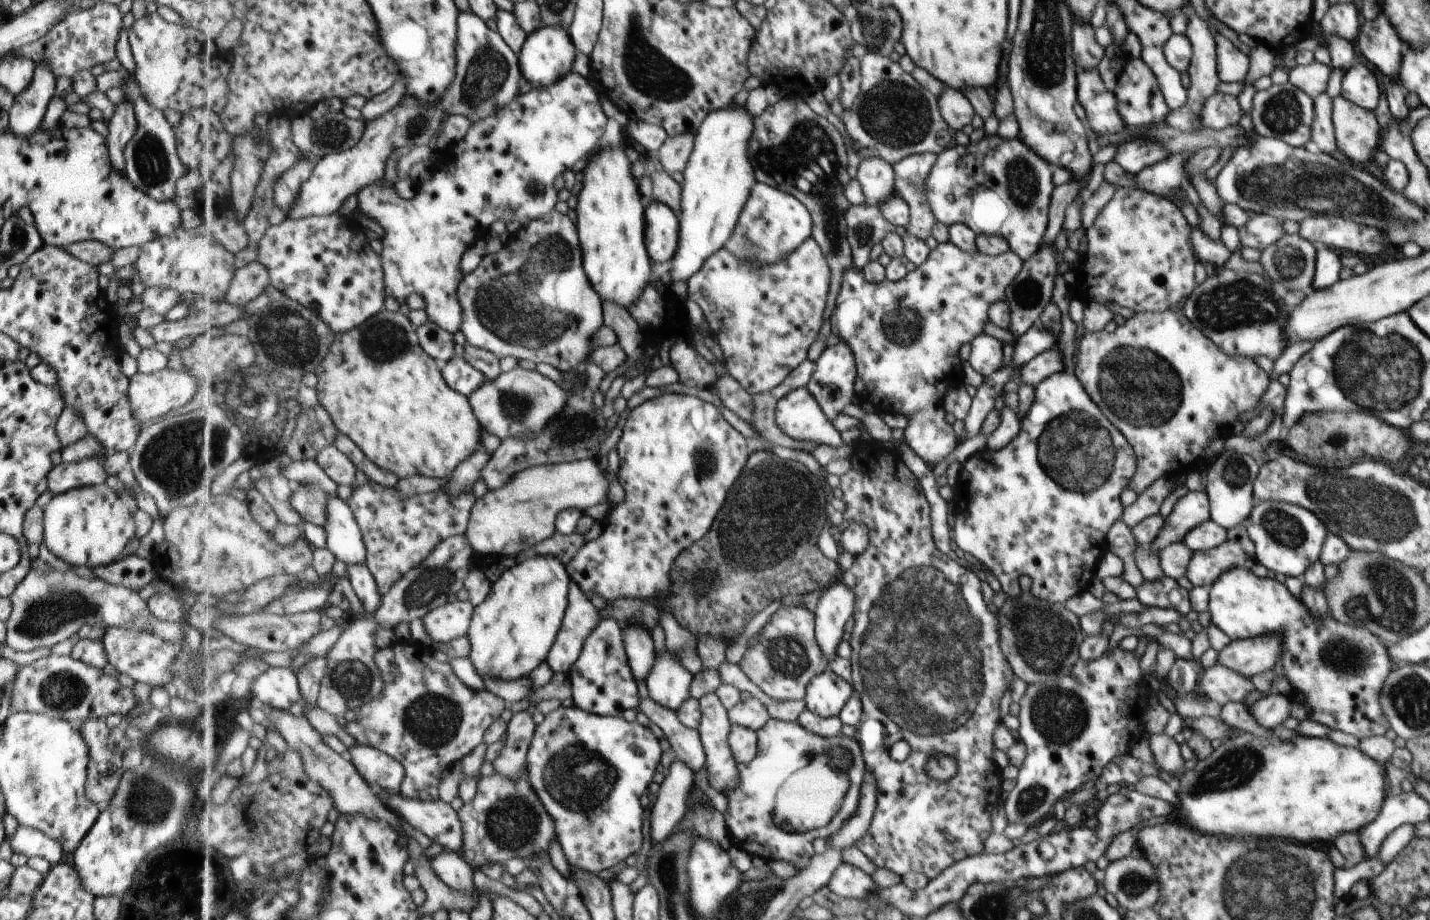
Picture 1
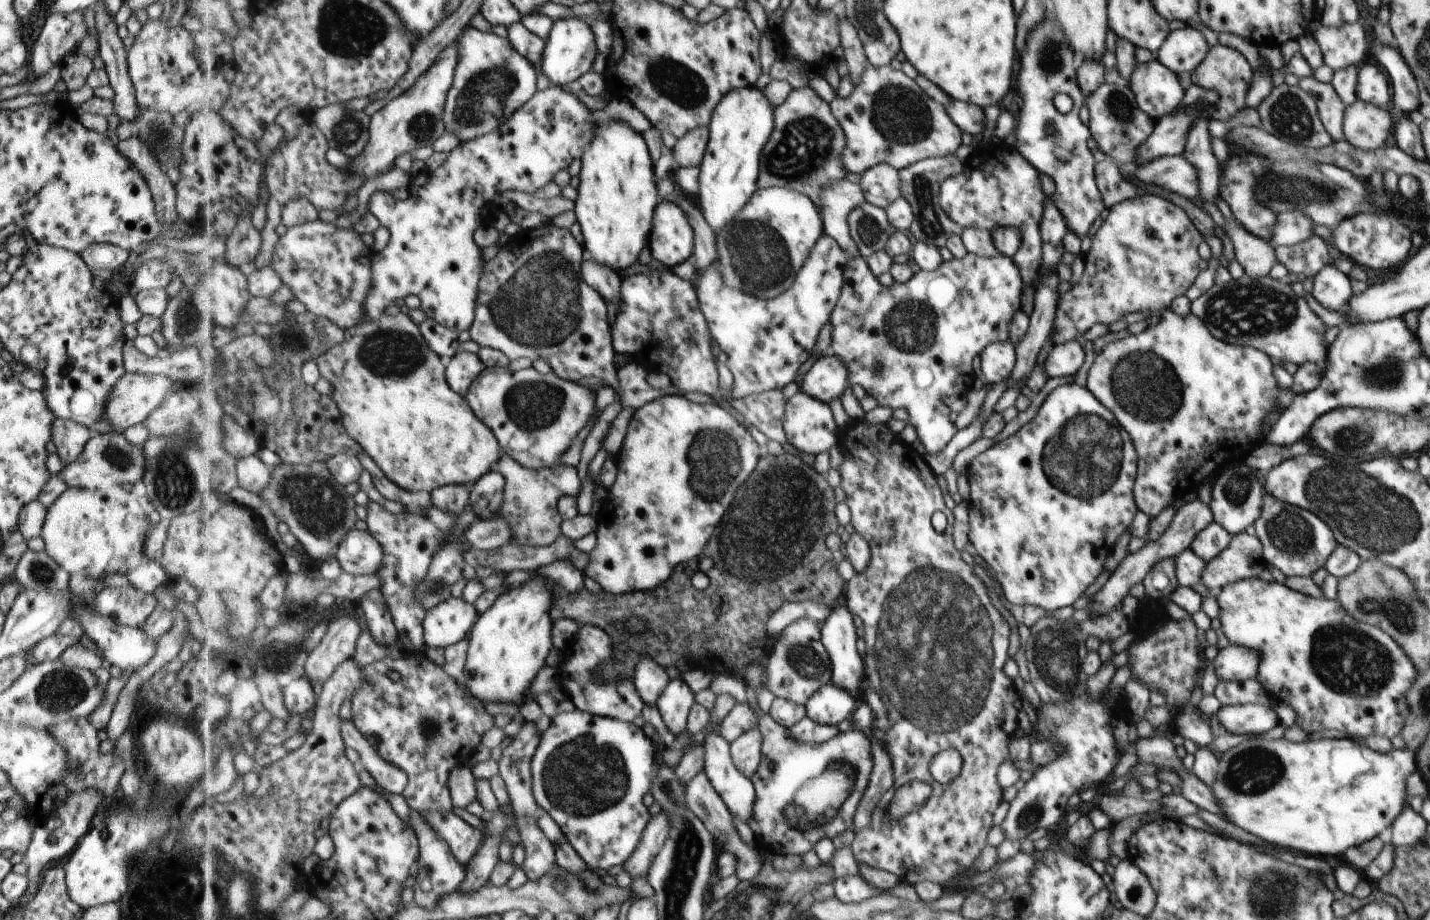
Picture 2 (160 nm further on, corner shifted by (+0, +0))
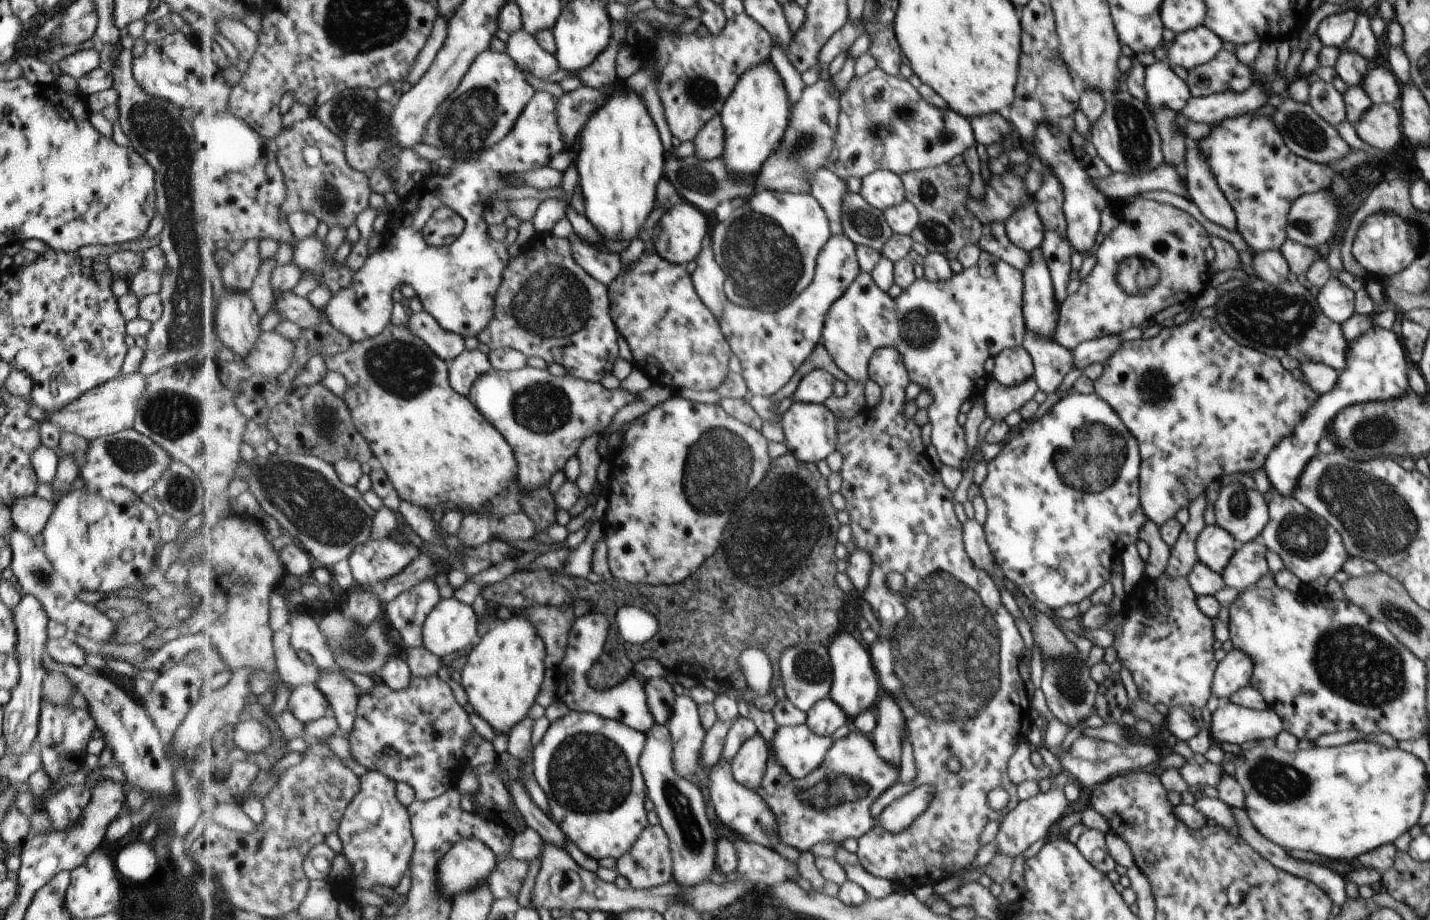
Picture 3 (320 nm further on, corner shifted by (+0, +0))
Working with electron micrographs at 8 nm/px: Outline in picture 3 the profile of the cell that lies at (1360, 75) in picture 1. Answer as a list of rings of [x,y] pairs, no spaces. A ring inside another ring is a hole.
[[[1370,65],[1366,75],[1362,78],[1360,87],[1372,104],[1395,104],[1399,96],[1399,84],[1395,76],[1383,66]]]

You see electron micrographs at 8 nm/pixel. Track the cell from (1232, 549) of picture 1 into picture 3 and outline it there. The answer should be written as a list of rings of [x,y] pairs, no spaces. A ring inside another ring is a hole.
[[[1257,542],[1237,545],[1228,565],[1220,574],[1225,586],[1238,591],[1253,587],[1261,576],[1269,572],[1263,557],[1265,550],[1266,547]]]

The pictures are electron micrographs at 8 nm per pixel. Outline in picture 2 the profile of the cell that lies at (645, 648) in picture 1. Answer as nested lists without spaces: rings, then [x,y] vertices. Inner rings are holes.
[[[644,659],[631,669],[634,685],[647,705],[658,703],[659,697],[670,683],[665,667],[653,660]]]

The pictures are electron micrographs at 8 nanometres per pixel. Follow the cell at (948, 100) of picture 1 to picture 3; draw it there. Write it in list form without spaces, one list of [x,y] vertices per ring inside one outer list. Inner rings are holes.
[[[999,114],[971,117],[969,121],[976,144],[985,147],[992,144],[1003,146],[1001,142],[1011,132],[1011,124],[1005,119],[1005,116],[999,116]]]

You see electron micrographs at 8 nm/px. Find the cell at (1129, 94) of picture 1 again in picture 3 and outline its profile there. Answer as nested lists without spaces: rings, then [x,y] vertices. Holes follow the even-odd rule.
[[[1155,61],[1144,67],[1144,89],[1147,106],[1170,108],[1179,112],[1194,95],[1186,83],[1171,71],[1169,62]]]

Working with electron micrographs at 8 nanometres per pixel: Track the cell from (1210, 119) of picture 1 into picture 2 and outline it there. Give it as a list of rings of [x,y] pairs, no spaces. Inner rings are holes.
[[[1219,44],[1209,48],[1205,60],[1190,73],[1192,84],[1201,86],[1201,88],[1214,89],[1218,94],[1216,103],[1209,108],[1209,118],[1226,120],[1244,106],[1252,71],[1243,55],[1234,48]]]

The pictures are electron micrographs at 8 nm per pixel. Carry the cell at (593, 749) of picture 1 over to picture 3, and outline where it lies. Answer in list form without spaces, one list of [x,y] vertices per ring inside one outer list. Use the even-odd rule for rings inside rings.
[[[570,711],[568,715],[551,723],[543,740],[533,748],[534,773],[550,800],[555,822],[569,840],[575,842],[589,856],[619,860],[633,849],[635,842],[649,826],[645,800],[649,797],[644,774],[639,768],[646,734],[627,723],[597,713]]]

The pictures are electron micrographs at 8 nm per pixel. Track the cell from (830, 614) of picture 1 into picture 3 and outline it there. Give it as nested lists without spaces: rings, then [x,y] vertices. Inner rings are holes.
[[[838,634],[829,646],[832,665],[834,666],[834,681],[830,697],[842,706],[847,716],[853,720],[866,713],[867,708],[875,702],[877,696],[877,680],[873,674],[873,664],[870,653],[863,640],[857,640],[851,634]]]

